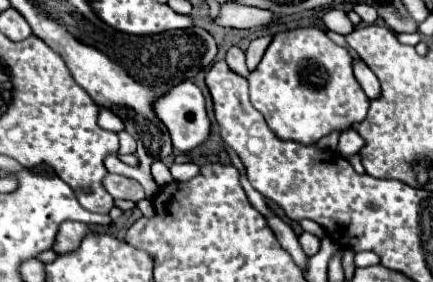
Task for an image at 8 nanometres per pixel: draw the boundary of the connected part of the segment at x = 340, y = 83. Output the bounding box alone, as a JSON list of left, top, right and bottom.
[248,26,370,144]

